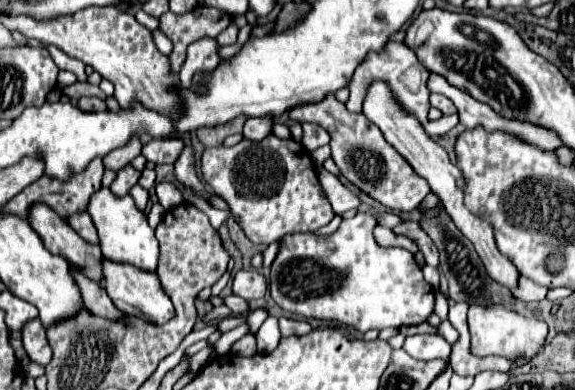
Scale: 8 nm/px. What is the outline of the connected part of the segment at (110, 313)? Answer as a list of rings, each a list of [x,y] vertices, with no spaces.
[[[72,267],[72,275],[74,275],[74,281],[78,281],[78,289],[80,289],[80,295],[82,295],[82,303],[96,315],[102,315],[106,319],[120,319],[120,311],[114,307],[114,303],[108,299],[106,295],[106,289],[102,289],[98,283],[94,283],[92,279],[86,279],[82,277],[80,271],[76,271]]]

